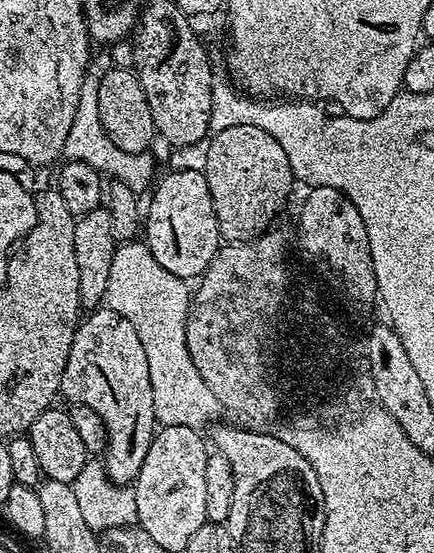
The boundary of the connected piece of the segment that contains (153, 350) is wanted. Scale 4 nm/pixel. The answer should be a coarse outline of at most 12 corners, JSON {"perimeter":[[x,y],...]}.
{"perimeter":[[141,239],[115,248],[104,306],[137,328],[161,426],[219,400],[188,349],[192,292]]}

